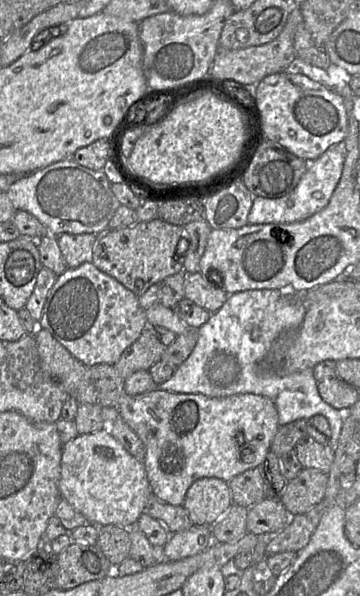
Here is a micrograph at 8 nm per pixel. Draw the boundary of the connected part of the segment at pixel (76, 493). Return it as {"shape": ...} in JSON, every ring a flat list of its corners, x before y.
{"shape":[[107,429,79,434,64,443,59,491,62,499,96,526,136,525,153,495,143,462,132,456]]}

